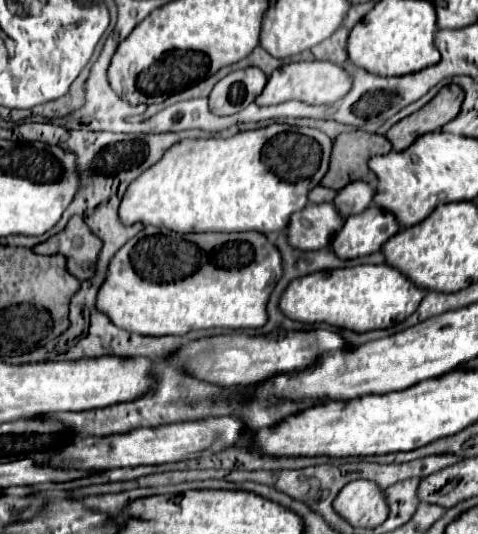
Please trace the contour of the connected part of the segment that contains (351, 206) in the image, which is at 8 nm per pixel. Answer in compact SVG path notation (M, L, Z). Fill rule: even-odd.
M350 181L344 189L338 191L338 195L336 195L336 199L332 203L336 205L338 215L342 219L346 219L350 215L362 213L372 203L372 197L374 197L374 189L368 183Z

